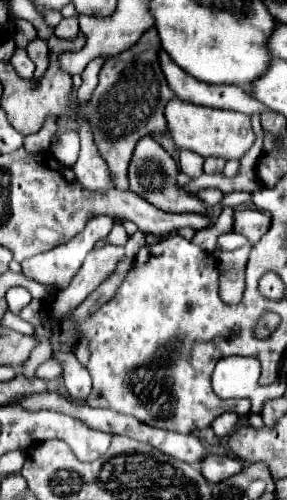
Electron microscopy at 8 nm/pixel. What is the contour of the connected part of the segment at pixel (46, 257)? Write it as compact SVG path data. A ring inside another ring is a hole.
M95 216L87 222L85 230L81 234L77 234L73 240L69 240L67 244L61 244L49 252L43 252L43 254L37 254L25 262L21 262L23 266L23 274L39 284L49 284L53 286L55 290L61 290L61 288L66 288L73 276L77 274L77 270L81 268L83 264L83 258L93 249L95 242L101 240L101 238L107 238L107 234L111 232L111 226L113 226L113 220L109 216Z

